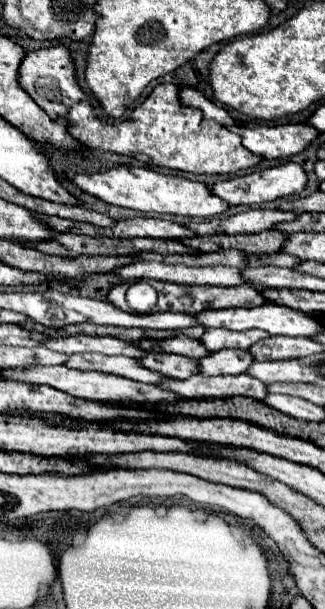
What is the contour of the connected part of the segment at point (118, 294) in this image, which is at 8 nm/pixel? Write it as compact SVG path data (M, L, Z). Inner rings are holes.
M119 284L119 286L115 286L115 288L109 292L107 298L109 298L109 302L115 304L117 308L127 310L129 304L127 304L127 300L125 300L125 292L127 292L127 284Z

